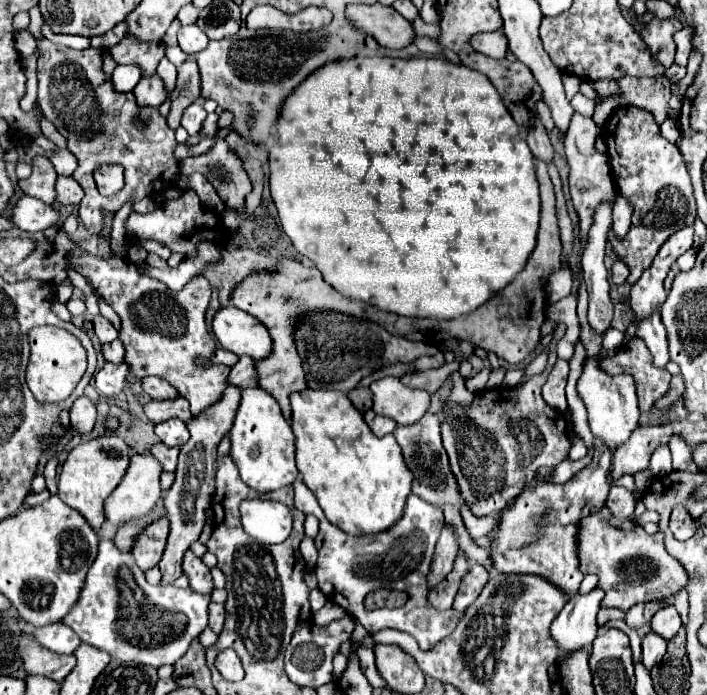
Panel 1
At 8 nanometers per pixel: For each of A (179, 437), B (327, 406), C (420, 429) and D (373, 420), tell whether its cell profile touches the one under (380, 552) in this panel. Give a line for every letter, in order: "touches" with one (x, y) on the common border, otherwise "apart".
A: apart
B: touches (338, 526)
C: touches (426, 500)
D: apart

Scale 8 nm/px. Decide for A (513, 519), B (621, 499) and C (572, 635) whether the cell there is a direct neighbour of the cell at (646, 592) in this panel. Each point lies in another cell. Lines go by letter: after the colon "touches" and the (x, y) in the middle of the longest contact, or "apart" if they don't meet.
A: touches (576, 538)
B: touches (615, 517)
C: touches (602, 595)

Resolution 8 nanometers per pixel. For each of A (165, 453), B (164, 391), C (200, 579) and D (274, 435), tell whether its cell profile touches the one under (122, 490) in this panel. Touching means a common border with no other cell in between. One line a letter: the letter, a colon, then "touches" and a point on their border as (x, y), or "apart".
A: touches (156, 460)
B: apart
C: apart
D: apart

